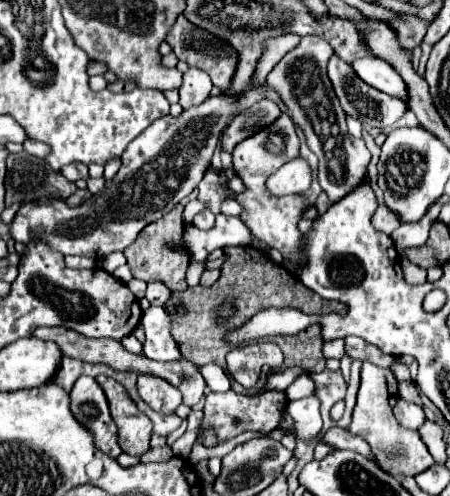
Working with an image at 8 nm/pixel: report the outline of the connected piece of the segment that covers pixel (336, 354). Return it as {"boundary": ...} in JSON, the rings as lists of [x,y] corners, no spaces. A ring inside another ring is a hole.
{"boundary":[[[344,340],[324,342],[322,354],[324,354],[324,358],[342,358],[344,356]]]}

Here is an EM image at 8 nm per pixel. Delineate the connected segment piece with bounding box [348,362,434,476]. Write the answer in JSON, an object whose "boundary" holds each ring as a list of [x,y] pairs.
{"boundary":[[[364,362],[362,364],[362,382],[360,382],[360,390],[358,390],[358,402],[356,402],[356,408],[352,414],[352,424],[348,426],[348,430],[354,436],[360,436],[370,444],[378,466],[382,466],[388,474],[416,476],[416,474],[428,470],[434,464],[434,458],[426,450],[426,444],[422,442],[418,432],[402,430],[402,426],[398,426],[398,422],[392,414],[396,400],[398,400],[398,382],[396,382],[392,370],[378,368],[370,362]]]}

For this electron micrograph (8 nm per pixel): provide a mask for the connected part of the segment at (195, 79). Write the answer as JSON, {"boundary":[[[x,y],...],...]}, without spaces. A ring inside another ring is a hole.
{"boundary":[[[188,68],[188,72],[184,74],[184,84],[180,88],[180,106],[190,108],[202,104],[210,96],[212,86],[214,84],[206,72],[198,68]]]}

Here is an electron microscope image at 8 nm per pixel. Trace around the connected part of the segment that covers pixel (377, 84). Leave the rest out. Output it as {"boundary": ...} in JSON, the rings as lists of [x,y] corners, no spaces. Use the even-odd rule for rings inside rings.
{"boundary":[[[360,58],[358,62],[352,62],[352,68],[372,88],[376,88],[380,92],[386,92],[388,96],[400,98],[402,102],[408,104],[408,86],[402,80],[402,76],[386,60]]]}

